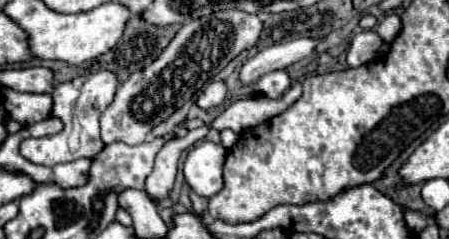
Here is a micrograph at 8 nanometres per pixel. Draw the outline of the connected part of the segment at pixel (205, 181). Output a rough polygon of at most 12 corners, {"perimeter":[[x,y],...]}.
{"perimeter":[[202,141],[184,161],[184,177],[198,195],[222,189],[228,151]]}

